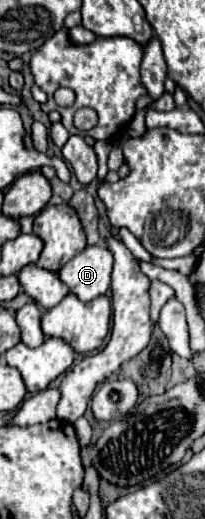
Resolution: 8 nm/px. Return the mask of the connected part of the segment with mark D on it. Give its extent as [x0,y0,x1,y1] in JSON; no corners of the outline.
[59,245,113,301]

